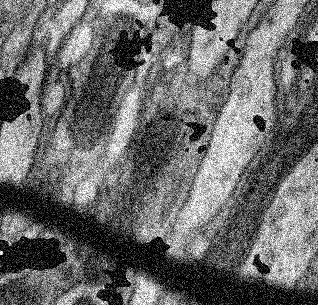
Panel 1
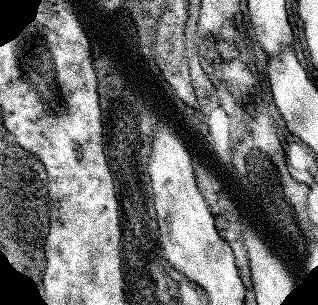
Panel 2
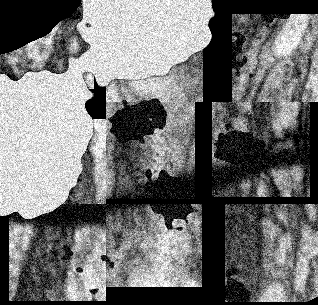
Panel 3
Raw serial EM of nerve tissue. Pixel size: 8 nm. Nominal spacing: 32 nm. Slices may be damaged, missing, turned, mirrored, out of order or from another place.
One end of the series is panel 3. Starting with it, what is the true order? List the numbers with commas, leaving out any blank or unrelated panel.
3, 2, 1

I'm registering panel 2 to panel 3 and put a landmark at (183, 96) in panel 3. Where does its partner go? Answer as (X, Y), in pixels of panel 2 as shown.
(152, 21)

